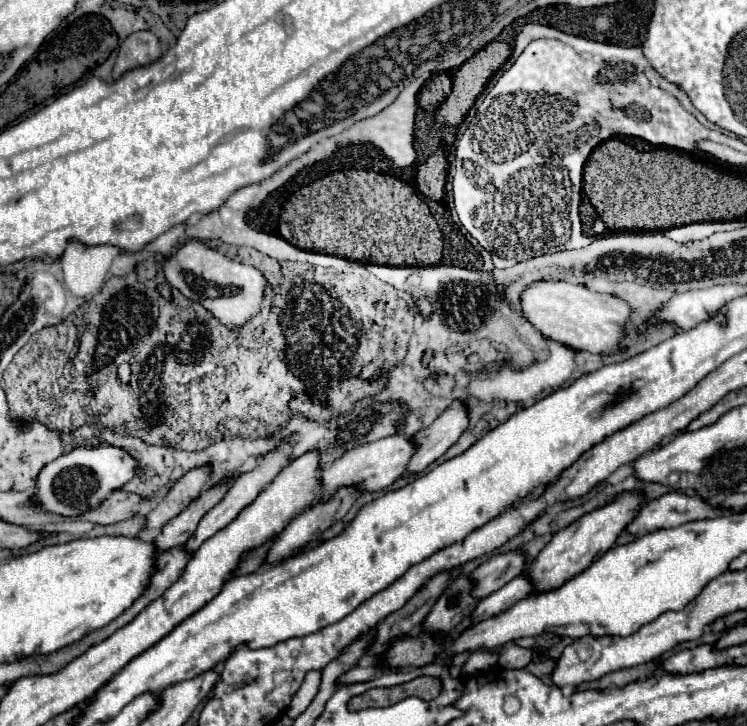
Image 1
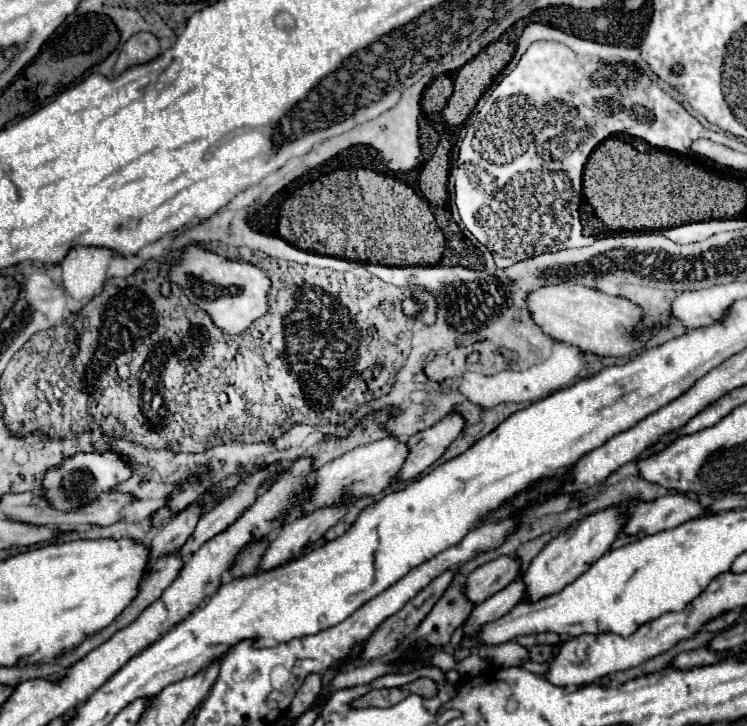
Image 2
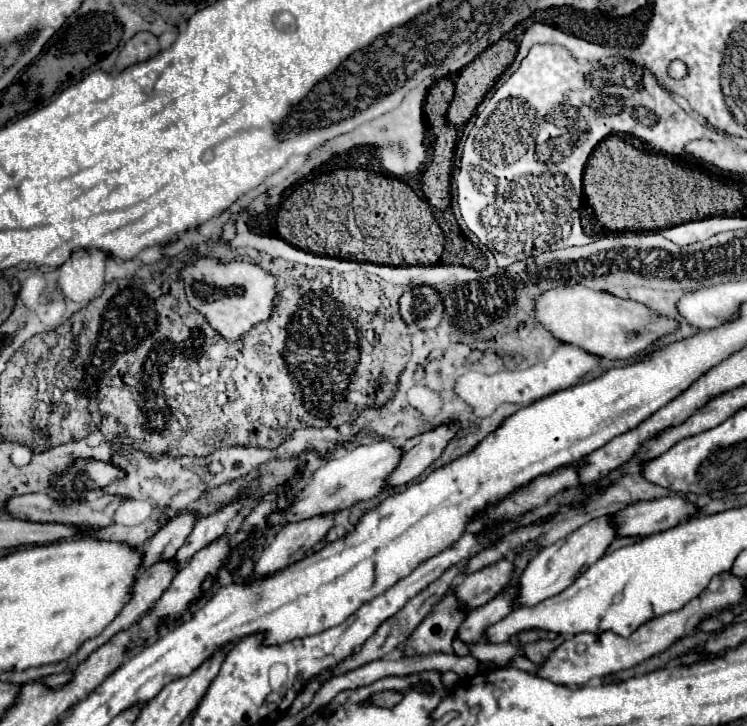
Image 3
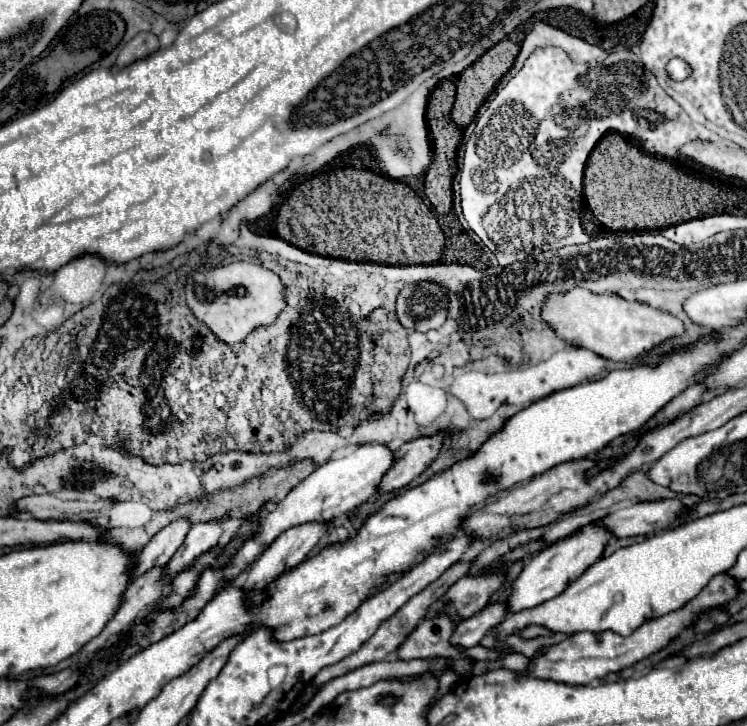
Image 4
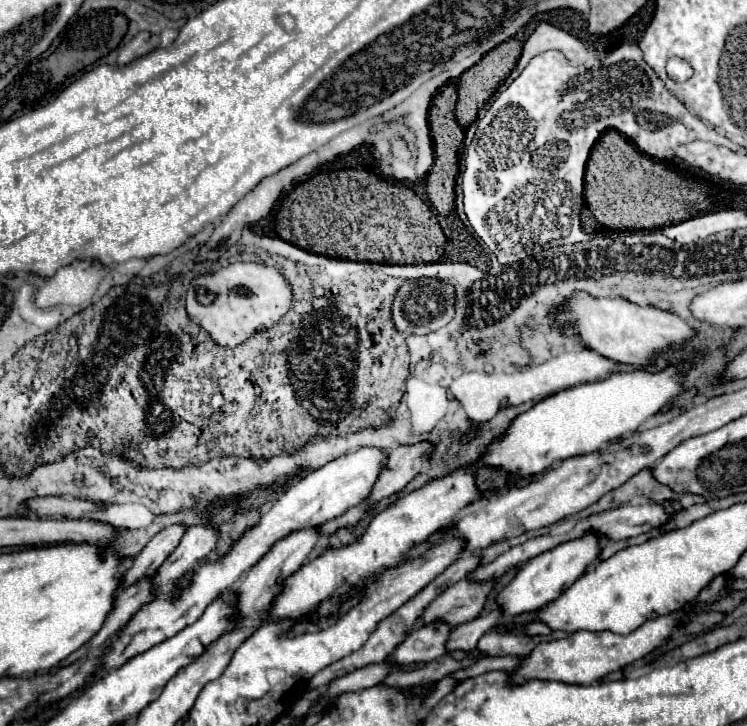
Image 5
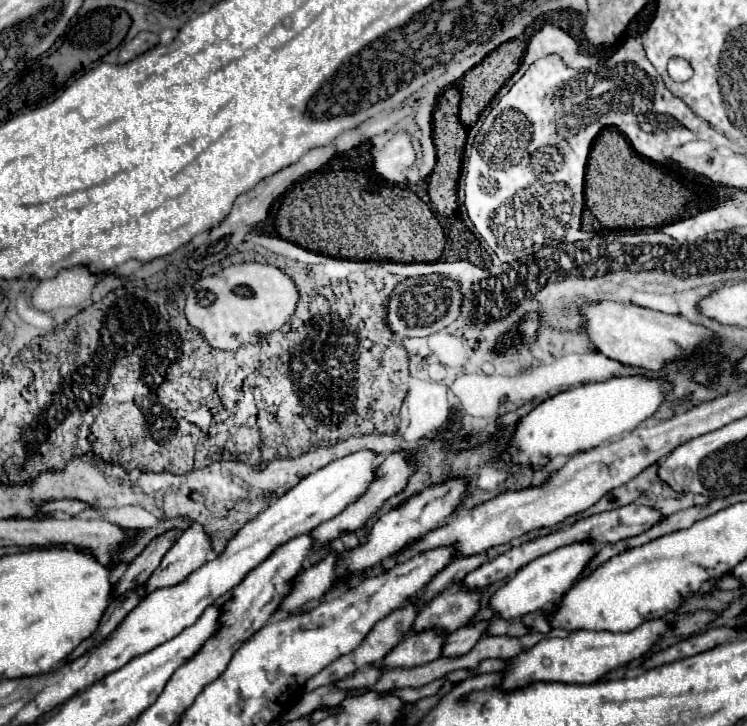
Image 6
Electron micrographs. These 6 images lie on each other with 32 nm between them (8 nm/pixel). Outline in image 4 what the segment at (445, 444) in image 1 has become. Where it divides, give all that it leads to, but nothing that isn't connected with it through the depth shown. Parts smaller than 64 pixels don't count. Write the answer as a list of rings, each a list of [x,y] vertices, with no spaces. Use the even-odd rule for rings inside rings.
[[[444,434],[432,436],[432,438],[418,438],[412,442],[402,442],[402,444],[390,444],[390,452],[394,456],[392,468],[382,476],[376,496],[396,492],[404,488],[408,482],[412,482],[422,470],[438,456],[440,446],[442,446]]]

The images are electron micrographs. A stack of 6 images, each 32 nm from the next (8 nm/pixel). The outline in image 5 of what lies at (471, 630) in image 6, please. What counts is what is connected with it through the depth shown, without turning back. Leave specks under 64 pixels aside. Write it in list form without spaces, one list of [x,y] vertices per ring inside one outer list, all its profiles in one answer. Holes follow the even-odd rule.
[[[494,608],[488,616],[478,616],[474,620],[470,620],[468,624],[460,624],[460,628],[452,630],[446,642],[446,650],[454,652],[470,652],[476,648],[478,640],[482,634],[486,634],[488,630],[492,630],[492,626],[496,626],[502,620],[502,612],[498,608]]]

